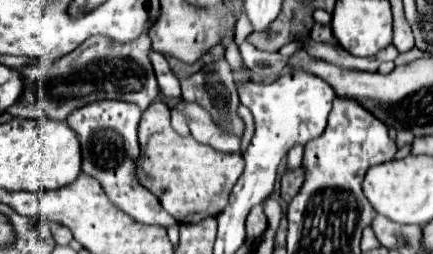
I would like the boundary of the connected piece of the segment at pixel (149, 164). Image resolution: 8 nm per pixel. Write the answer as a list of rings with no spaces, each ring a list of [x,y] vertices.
[[[152,102],[144,110],[140,128],[138,128],[138,136],[140,136],[140,140],[148,140],[146,150],[140,154],[138,164],[136,164],[138,180],[146,190],[150,190],[160,200],[162,208],[170,216],[174,216],[182,224],[198,224],[210,216],[218,216],[222,212],[222,208],[226,208],[228,196],[230,196],[238,176],[244,170],[242,156],[222,156],[222,152],[200,144],[198,140],[194,140],[194,136],[180,136],[170,124],[170,110],[164,102]]]

